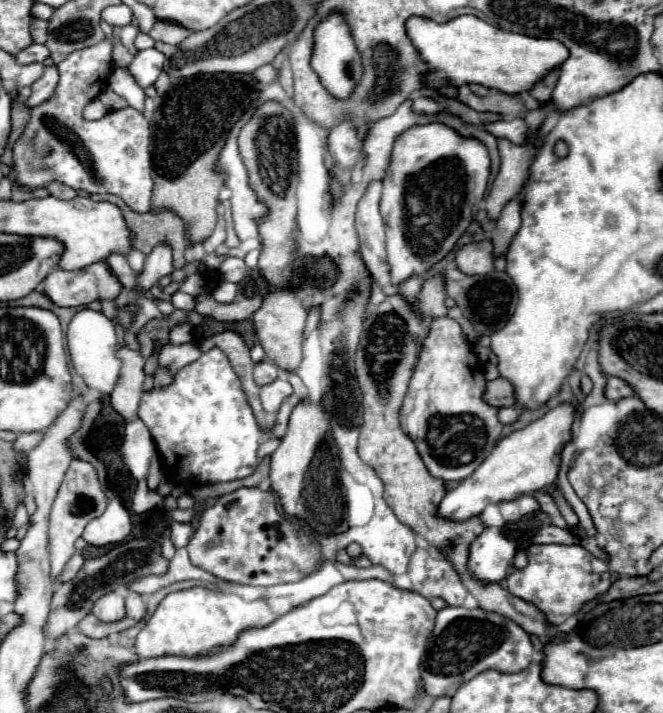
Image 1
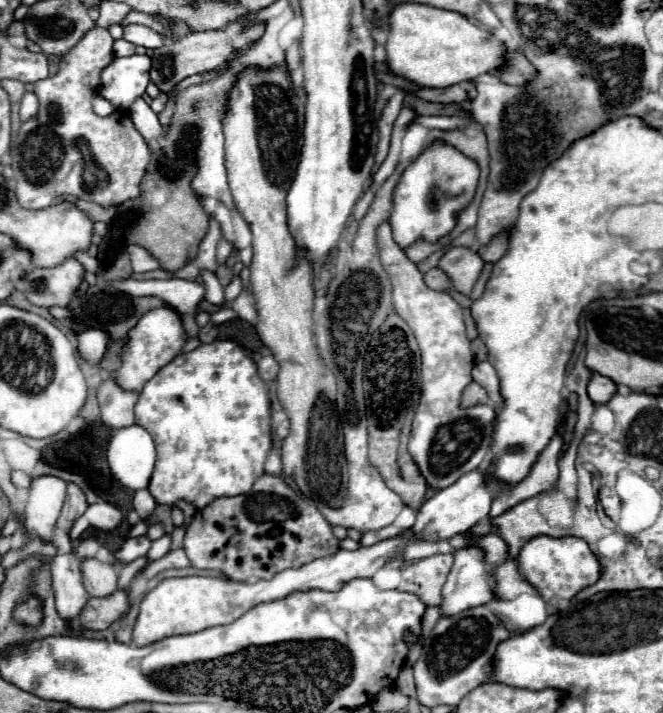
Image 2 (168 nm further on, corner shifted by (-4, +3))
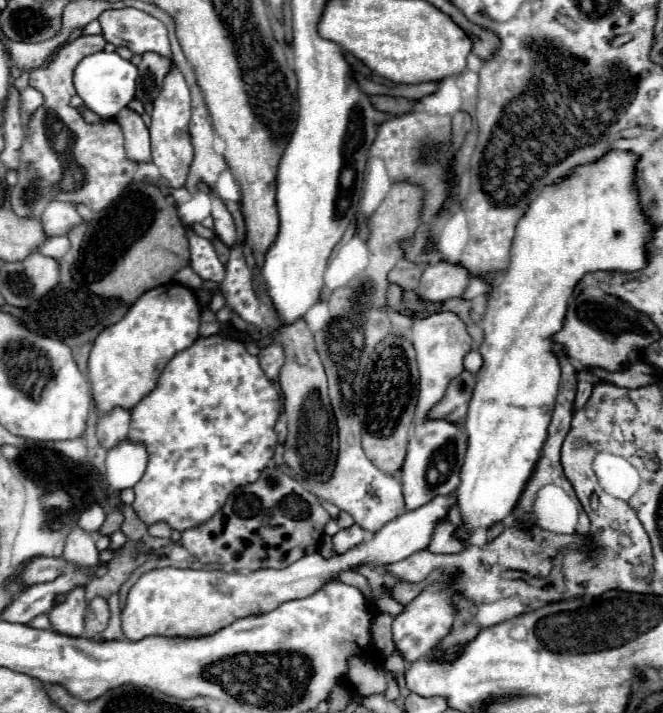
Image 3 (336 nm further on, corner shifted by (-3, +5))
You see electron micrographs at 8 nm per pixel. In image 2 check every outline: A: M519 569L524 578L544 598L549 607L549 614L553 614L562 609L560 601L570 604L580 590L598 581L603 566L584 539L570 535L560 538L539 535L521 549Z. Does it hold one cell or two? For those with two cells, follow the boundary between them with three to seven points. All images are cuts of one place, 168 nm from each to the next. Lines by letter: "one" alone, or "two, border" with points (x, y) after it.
A: one

